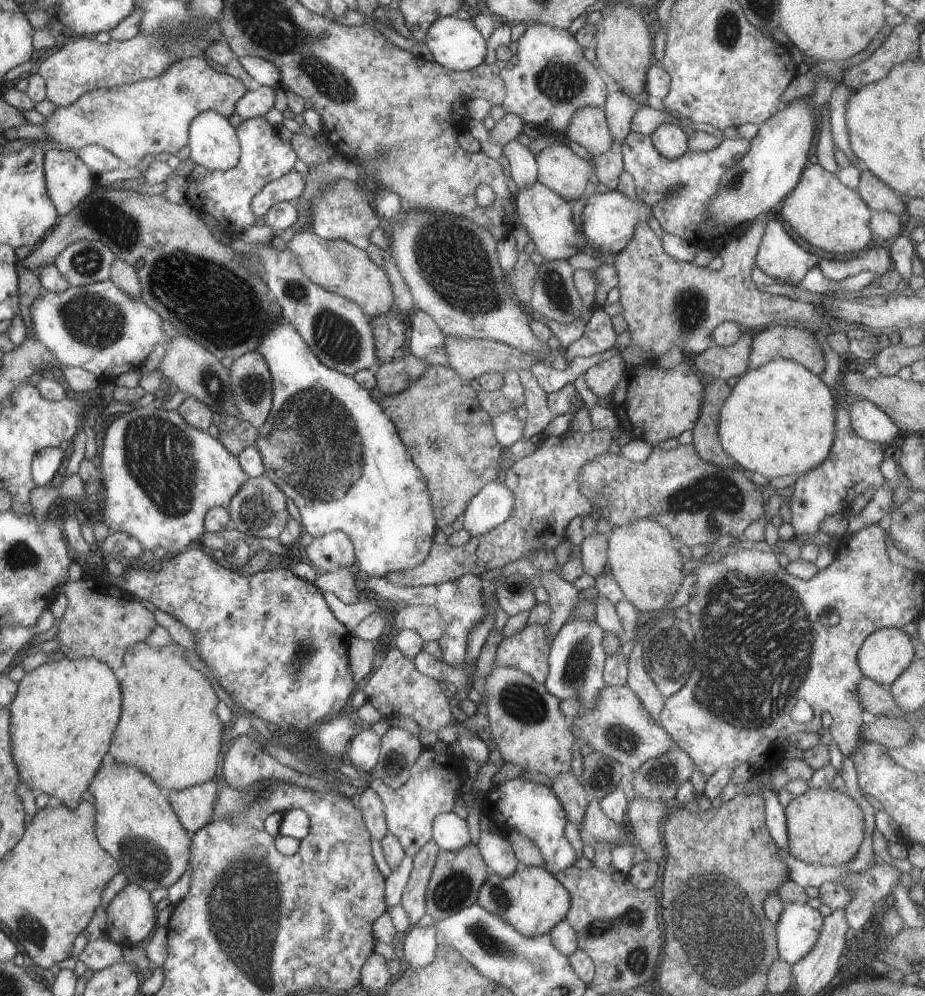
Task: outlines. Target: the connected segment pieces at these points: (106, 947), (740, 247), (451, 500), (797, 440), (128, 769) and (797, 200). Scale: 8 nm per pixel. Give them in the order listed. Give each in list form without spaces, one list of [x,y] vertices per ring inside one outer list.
[[[93,940],[88,941],[82,954],[74,958],[82,960],[88,969],[93,972],[101,971],[114,963],[126,963],[122,953],[122,945],[114,940]]]
[[[754,220],[752,224],[742,229],[742,234],[734,236],[731,242],[720,250],[723,265],[720,270],[713,271],[709,267],[700,267],[695,262],[689,263],[672,258],[665,250],[654,230],[646,221],[636,225],[632,238],[617,255],[612,257],[612,264],[617,270],[621,294],[622,316],[628,324],[632,334],[632,346],[640,347],[653,361],[666,354],[672,346],[678,348],[687,357],[698,356],[705,350],[714,346],[713,330],[723,322],[730,321],[742,326],[742,328],[757,328],[763,330],[767,327],[781,324],[815,324],[815,329],[826,326],[835,318],[829,308],[818,307],[812,303],[790,299],[785,295],[771,295],[757,289],[757,284],[752,280],[751,270],[755,266],[755,256],[760,246],[767,224],[760,220]]]
[[[428,365],[426,372],[405,391],[397,395],[385,395],[378,387],[374,387],[371,395],[394,423],[411,459],[424,475],[437,528],[442,529],[452,524],[486,483],[498,479],[498,472],[502,467],[502,446],[496,440],[492,416],[481,407],[478,393],[469,380],[463,379],[454,369]]]
[[[776,359],[757,369],[748,368],[746,375],[731,389],[721,408],[719,439],[722,448],[745,472],[759,472],[769,481],[778,476],[799,479],[819,467],[829,455],[835,439],[835,410],[839,404],[835,392],[830,392],[816,373],[796,361]]]
[[[104,764],[91,787],[95,805],[95,832],[102,846],[120,863],[130,883],[145,889],[168,888],[188,868],[190,836],[184,830],[167,793],[136,765]]]
[[[809,163],[802,171],[800,180],[796,188],[788,193],[782,208],[780,208],[780,216],[784,222],[796,232],[800,234],[806,242],[830,252],[830,254],[850,254],[850,252],[863,251],[870,246],[872,242],[872,231],[869,227],[869,220],[874,211],[862,200],[862,197],[855,189],[846,187],[839,179],[837,173],[826,171],[819,163]]]

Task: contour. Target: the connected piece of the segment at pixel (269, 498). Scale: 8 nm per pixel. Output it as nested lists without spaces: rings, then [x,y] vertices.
[[[269,476],[249,477],[246,484],[232,497],[228,510],[234,528],[261,539],[277,539],[287,528],[291,515],[286,509],[286,494]]]

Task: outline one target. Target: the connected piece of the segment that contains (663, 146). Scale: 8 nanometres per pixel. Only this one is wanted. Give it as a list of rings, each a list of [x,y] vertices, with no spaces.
[[[678,123],[660,124],[651,137],[656,150],[666,158],[675,159],[689,151],[688,133]]]

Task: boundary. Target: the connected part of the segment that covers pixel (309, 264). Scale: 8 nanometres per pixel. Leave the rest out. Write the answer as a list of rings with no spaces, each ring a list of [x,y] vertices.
[[[301,230],[287,242],[287,248],[299,257],[302,272],[310,280],[330,292],[353,300],[370,319],[397,307],[387,273],[355,244],[340,239],[326,240],[312,231]]]

